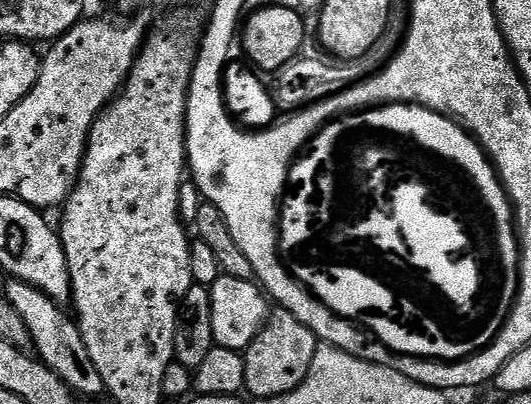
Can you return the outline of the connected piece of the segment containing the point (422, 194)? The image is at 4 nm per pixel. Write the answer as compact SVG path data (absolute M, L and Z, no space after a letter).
M386 109L386 113L370 113L370 117L349 117L346 121L342 121L342 125L334 125L334 129L326 129L326 133L317 133L309 142L305 152L290 166L289 176L294 180L294 190L292 190L290 201L286 201L286 222L284 222L280 239L282 250L278 252L278 255L288 272L301 285L306 286L323 305L327 305L339 317L361 323L395 353L404 353L411 357L441 359L449 363L460 361L464 357L471 357L472 354L480 353L486 348L490 333L498 329L498 321L502 321L502 313L506 313L506 305L510 305L510 297L514 297L514 241L510 241L510 221L506 221L506 201L502 201L502 193L498 193L498 185L494 185L494 177L490 177L486 154L483 153L482 146L457 121L446 125L446 121L438 121L438 117L430 117L430 113L418 113L418 109Z

